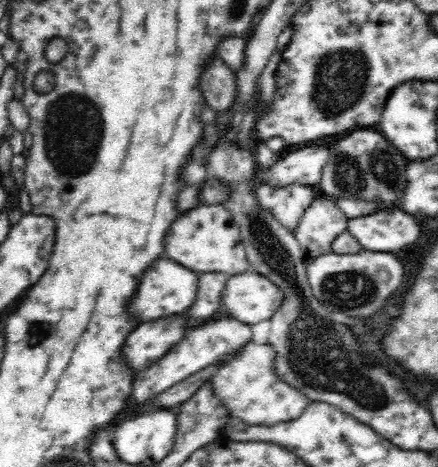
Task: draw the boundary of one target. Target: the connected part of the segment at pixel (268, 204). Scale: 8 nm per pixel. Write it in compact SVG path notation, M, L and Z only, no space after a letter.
M294 183L282 189L269 185L257 186L255 197L260 209L267 211L282 227L294 234L294 229L302 221L304 211L319 195L317 187L304 187Z

